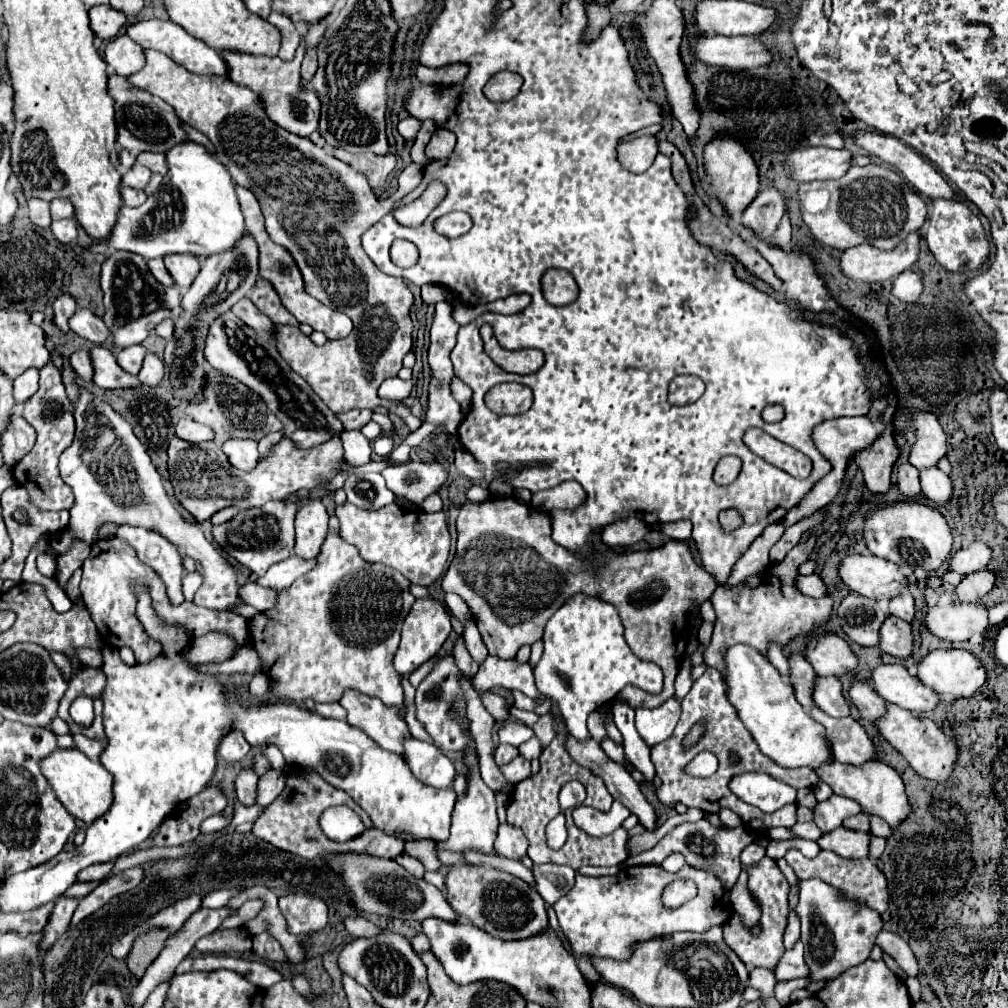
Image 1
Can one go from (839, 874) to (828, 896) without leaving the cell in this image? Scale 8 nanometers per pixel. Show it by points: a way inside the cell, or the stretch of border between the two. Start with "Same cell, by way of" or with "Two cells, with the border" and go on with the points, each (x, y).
Two cells, with the border (799, 880), (821, 879), (833, 885), (837, 890), (847, 894), (849, 898), (868, 905), (869, 908), (875, 909), (879, 914), (884, 915)

